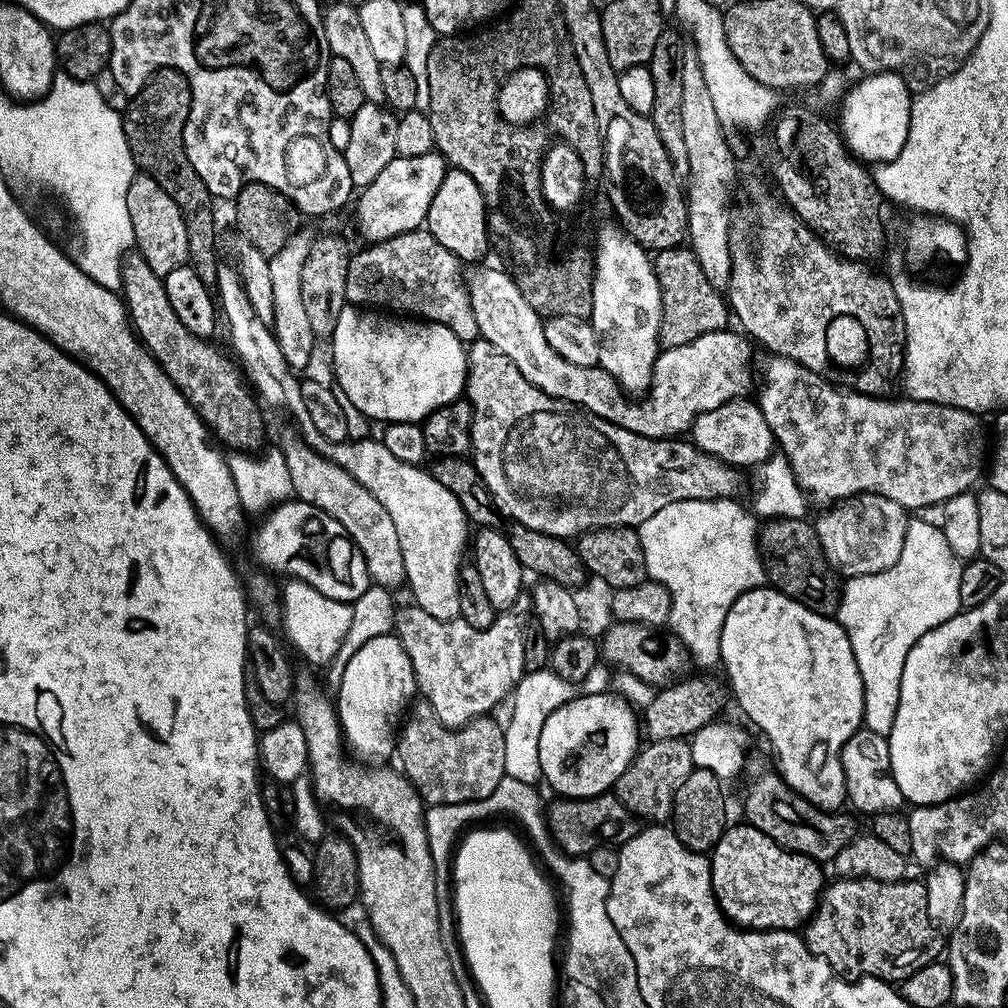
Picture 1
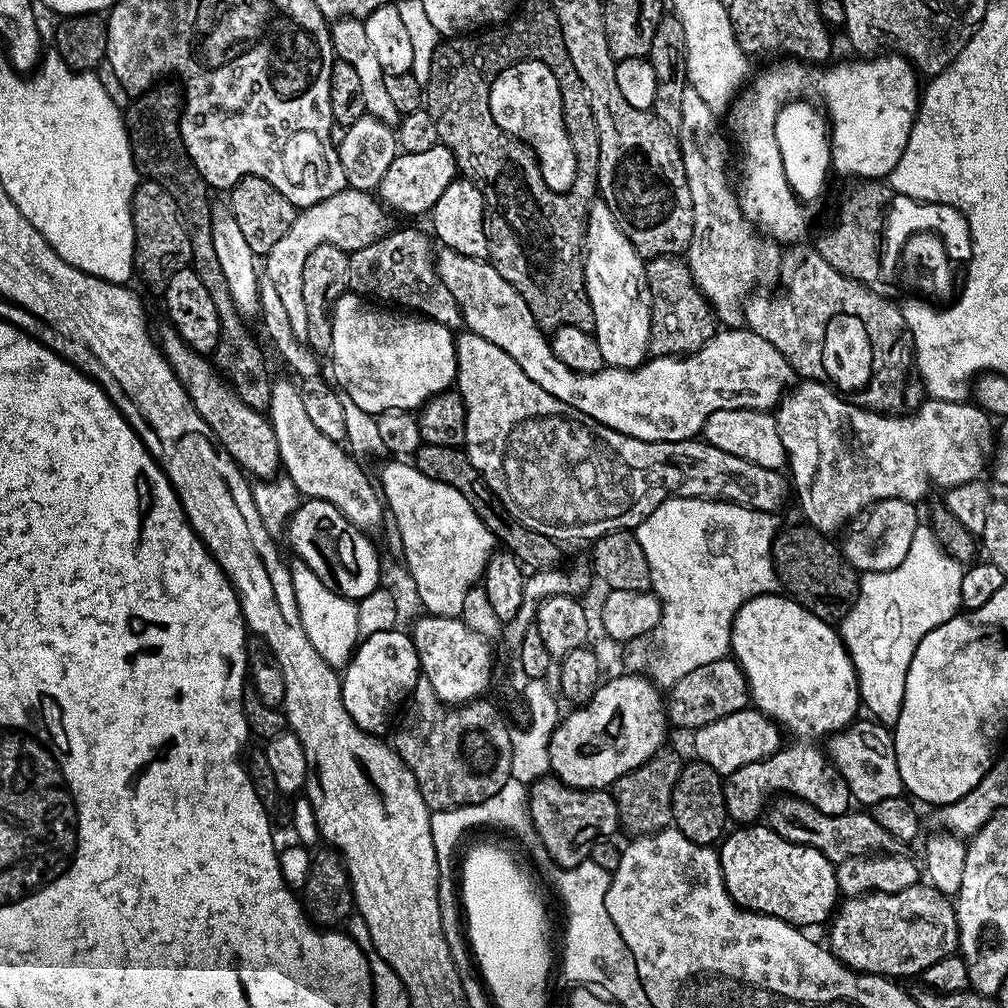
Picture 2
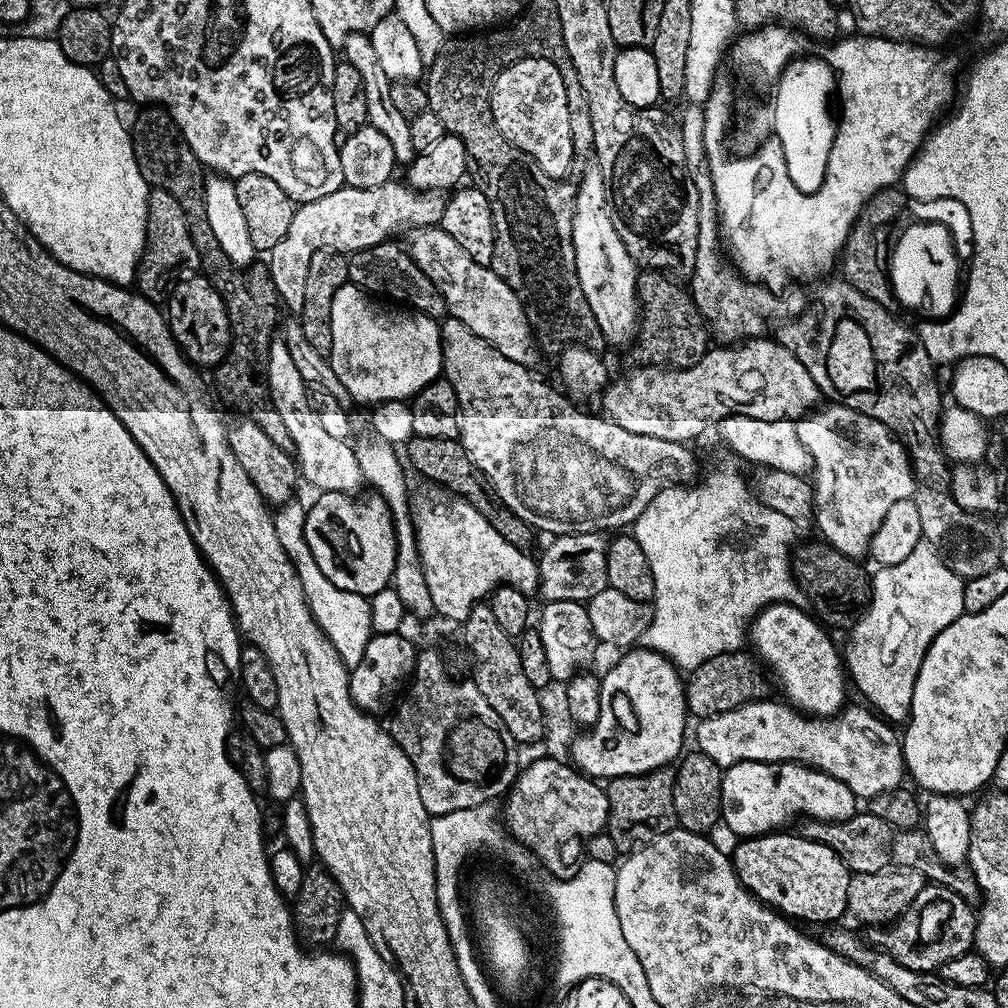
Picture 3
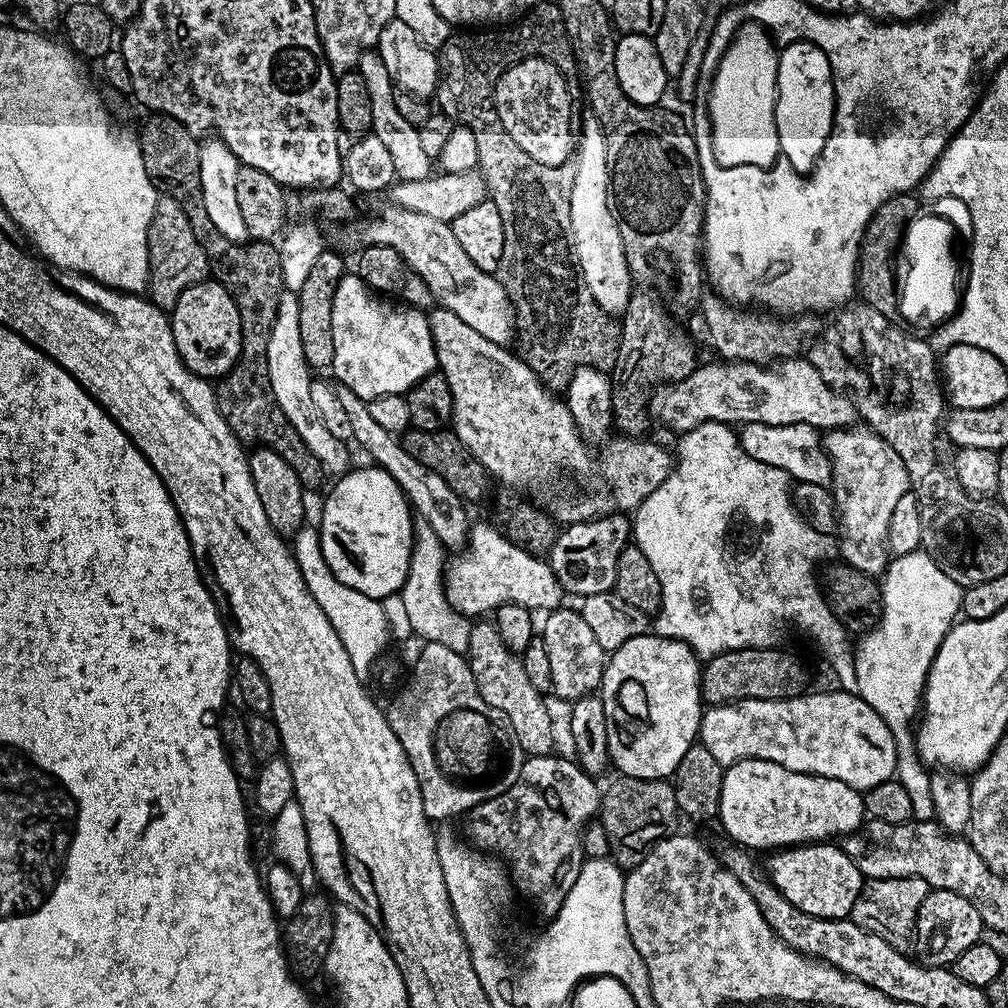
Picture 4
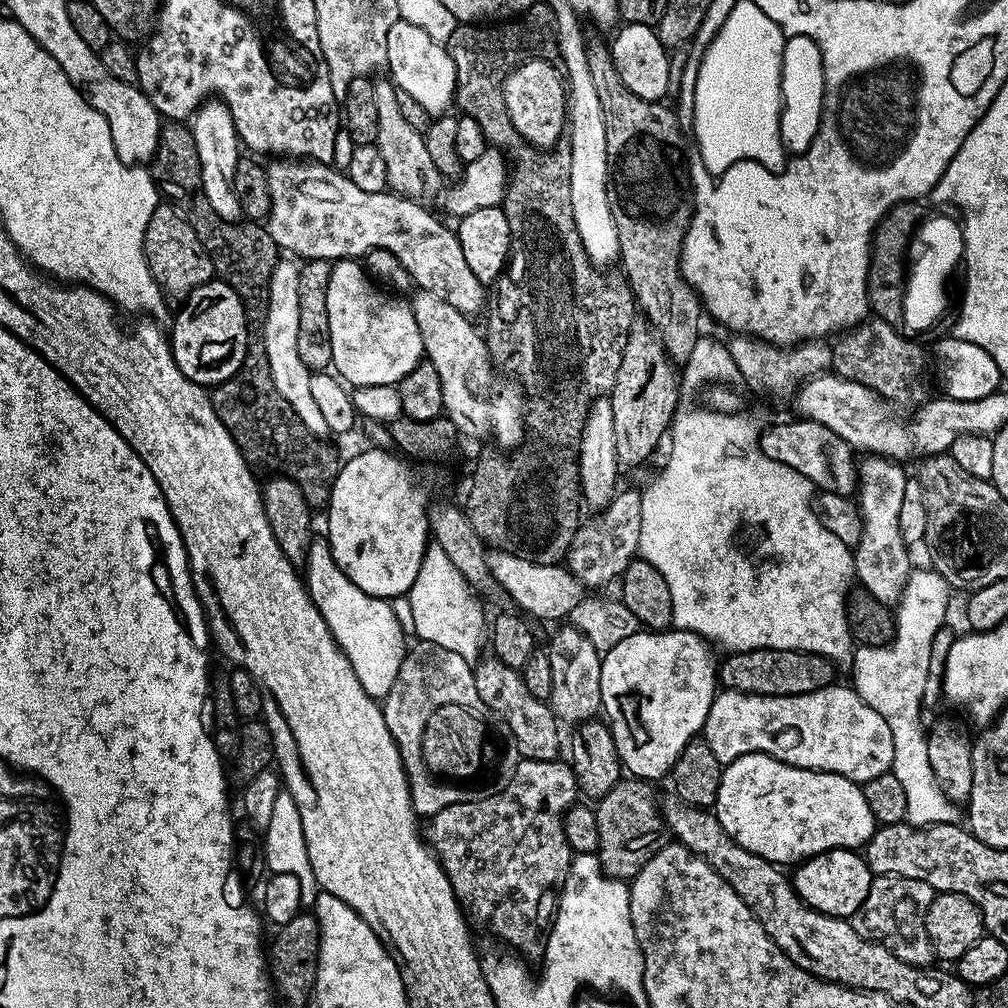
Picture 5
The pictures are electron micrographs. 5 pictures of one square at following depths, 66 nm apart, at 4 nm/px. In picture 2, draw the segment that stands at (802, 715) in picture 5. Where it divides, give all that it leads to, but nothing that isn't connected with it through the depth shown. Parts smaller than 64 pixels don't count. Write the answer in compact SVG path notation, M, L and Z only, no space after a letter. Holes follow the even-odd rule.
M749 706L743 712L735 712L726 718L718 718L718 722L710 722L706 726L695 729L692 748L695 759L719 772L721 777L728 777L742 766L766 760L782 747L781 729L777 727L763 711ZM875 719L860 720L849 723L847 728L831 733L826 752L842 778L848 783L853 801L870 806L874 802L882 802L882 798L894 798L901 795L904 783L898 774L896 751L892 741L892 732Z

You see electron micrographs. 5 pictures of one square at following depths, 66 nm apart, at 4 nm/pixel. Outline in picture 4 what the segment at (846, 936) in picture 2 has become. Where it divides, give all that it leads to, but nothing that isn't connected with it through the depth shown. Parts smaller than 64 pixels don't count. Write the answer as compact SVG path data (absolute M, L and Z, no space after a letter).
M933 888L921 903L921 908L914 917L916 928L916 952L914 956L927 968L943 968L950 966L958 958L958 954L970 950L970 946L981 943L980 932L985 931L978 910L962 894L954 894L950 890Z

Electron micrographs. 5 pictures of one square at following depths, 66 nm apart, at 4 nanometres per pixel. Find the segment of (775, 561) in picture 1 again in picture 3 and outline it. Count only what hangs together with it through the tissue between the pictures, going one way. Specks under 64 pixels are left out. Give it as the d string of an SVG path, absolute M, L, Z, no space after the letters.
M819 542L820 544L804 544L801 543L794 552L794 575L797 584L805 601L812 603L811 611L825 625L831 626L833 629L844 628L851 629L856 623L858 617L868 606L868 601L872 598L872 582L870 572L863 568L860 560L852 560L846 554L842 554L837 548L831 548L827 542Z

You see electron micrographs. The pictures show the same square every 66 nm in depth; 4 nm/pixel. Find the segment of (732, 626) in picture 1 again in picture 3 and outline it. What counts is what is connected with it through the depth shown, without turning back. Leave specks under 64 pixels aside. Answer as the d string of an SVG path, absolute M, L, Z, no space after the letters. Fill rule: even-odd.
M772 604L770 607L762 609L762 611L759 612L755 620L753 620L750 625L750 644L753 644L753 646L751 645L751 647L754 649L755 655L759 657L759 659L763 661L763 663L767 665L767 667L770 669L771 675L775 677L775 679L776 679L776 676L778 679L780 679L780 684L782 687L784 687L785 694L789 696L789 697L788 696L785 696L785 697L787 697L787 699L791 701L793 705L804 706L800 704L808 704L816 696L816 704L818 707L832 708L828 710L839 709L841 705L845 703L844 680L846 684L846 668L845 668L845 665L842 663L841 649L839 652L839 650L836 649L835 642L832 641L830 637L828 637L829 629L825 627L825 625L821 623L821 621L817 619L815 615L809 614L807 611L805 611L806 613L804 613L802 609L803 607L797 606L795 604ZM743 760L723 769L722 806L720 815L723 827L728 827L736 838L749 836L765 836L767 832L775 832L788 826L795 816L810 820L845 820L855 816L858 811L858 798L838 778L818 768L810 768L806 764L781 762L767 764L766 762L750 762Z

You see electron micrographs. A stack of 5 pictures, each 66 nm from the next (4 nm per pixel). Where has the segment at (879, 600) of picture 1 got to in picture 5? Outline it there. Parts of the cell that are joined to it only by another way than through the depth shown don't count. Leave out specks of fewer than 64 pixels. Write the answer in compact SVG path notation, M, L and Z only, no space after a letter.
M934 570L928 572L913 571L904 587L904 595L900 597L894 608L896 618L896 634L889 644L878 646L860 646L855 649L852 657L851 683L860 695L882 718L886 718L886 726L890 726L890 734L894 738L894 762L890 771L902 782L902 790L906 790L907 823L924 828L927 824L954 824L961 819L957 805L940 788L936 774L930 764L928 753L928 737L926 724L920 721L920 703L924 700L924 691L928 688L928 671L932 668L932 643L944 624L944 615L948 612L948 592L950 586Z

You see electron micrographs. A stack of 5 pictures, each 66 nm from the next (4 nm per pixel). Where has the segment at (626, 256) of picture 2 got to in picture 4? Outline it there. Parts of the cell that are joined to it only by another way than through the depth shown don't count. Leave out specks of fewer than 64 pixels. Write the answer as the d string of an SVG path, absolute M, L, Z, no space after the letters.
M586 116L584 125L580 130L578 128L578 143L574 148L574 190L570 190L572 255L576 258L580 277L600 309L616 318L626 310L628 300L634 291L634 281L626 262L622 234L618 234L618 226L608 204L608 167L604 131L597 116Z

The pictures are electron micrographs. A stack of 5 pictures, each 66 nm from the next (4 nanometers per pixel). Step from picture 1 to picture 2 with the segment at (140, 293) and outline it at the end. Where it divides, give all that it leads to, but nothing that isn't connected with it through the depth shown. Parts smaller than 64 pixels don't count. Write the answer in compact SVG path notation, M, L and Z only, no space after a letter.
M161 324L157 337L160 351L194 402L194 410L198 410L206 426L210 426L216 441L249 477L257 481L273 479L281 471L282 465L278 454L278 438L274 438L272 423L268 421L267 415L261 409L246 406L246 402L238 398L232 385L220 375L220 369L207 355L195 352L171 324Z

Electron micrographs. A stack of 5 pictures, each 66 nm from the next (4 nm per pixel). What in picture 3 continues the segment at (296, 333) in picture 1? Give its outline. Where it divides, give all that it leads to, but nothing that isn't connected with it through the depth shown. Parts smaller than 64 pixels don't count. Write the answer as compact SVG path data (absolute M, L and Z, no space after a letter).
M399 179L388 180L382 186L365 188L342 187L326 198L300 204L293 211L290 230L286 238L274 246L267 257L266 267L272 276L280 303L289 313L302 310L302 298L306 298L306 270L310 270L310 258L318 250L330 250L351 254L361 252L383 240L395 237L399 228L430 228L439 225L445 197L439 192L418 192Z

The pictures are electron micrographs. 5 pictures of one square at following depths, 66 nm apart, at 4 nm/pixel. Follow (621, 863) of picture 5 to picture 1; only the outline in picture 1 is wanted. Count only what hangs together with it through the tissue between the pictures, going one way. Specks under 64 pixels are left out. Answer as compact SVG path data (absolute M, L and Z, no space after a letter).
M653 740L641 747L632 764L618 778L614 794L630 810L633 816L644 822L664 822L672 815L674 794L678 794L678 786L686 782L686 778L694 767L692 762L692 745L683 740Z

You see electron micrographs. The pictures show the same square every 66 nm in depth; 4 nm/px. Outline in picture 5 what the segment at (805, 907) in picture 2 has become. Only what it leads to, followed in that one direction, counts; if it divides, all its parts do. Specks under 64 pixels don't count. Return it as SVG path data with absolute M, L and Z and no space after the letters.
M835 848L817 856L811 856L793 872L796 873L791 873L792 885L796 888L796 893L810 907L827 916L841 918L852 917L864 905L874 879L874 873L869 870L863 855L850 848Z

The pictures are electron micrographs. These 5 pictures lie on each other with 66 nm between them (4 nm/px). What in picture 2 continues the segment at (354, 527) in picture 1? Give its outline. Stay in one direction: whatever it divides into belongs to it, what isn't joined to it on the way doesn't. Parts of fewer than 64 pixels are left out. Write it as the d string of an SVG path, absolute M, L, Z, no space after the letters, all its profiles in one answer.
M276 380L270 394L270 406L266 410L272 423L274 438L278 438L278 454L283 475L300 491L301 497L330 502L354 527L361 530L376 528L386 520L386 508L377 485L368 481L360 469L361 461L341 441L326 438L302 407L299 387L288 380Z

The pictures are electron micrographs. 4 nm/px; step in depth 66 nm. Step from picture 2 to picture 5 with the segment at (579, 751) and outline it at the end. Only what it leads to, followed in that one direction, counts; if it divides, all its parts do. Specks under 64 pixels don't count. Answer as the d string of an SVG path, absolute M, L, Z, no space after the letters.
M672 628L664 633L658 630L635 632L603 653L599 683L601 707L618 747L621 765L629 775L649 782L665 777L689 741L703 731L713 698L718 694L718 660L711 650L709 641L696 632Z

